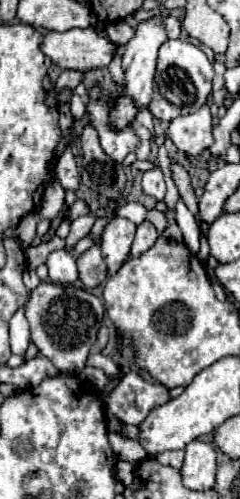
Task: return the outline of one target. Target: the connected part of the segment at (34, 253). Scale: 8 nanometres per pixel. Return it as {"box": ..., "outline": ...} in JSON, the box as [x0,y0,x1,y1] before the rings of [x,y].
{"box":[24,237,64,269],"outline":[[[52,237],[50,241],[46,241],[46,243],[40,243],[40,245],[32,245],[32,247],[28,247],[24,253],[26,253],[26,261],[28,261],[28,269],[36,269],[38,265],[42,265],[46,259],[48,259],[48,255],[52,253],[52,251],[56,251],[56,249],[62,249],[64,247],[64,241],[60,239],[60,237]]]}

